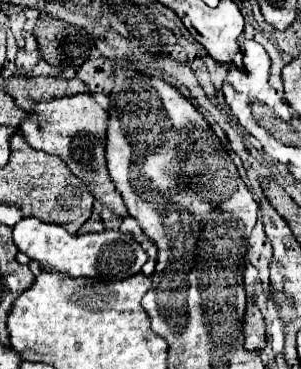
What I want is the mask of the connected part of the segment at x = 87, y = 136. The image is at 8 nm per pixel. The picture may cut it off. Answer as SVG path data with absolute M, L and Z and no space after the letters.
M83 93L75 97L61 97L49 103L35 103L35 109L29 113L27 119L23 119L19 129L33 149L61 157L65 165L73 171L73 175L77 175L77 179L81 179L89 187L99 203L109 207L109 211L113 211L117 217L127 217L121 193L115 191L105 163L107 121L107 113L95 103L89 93Z

